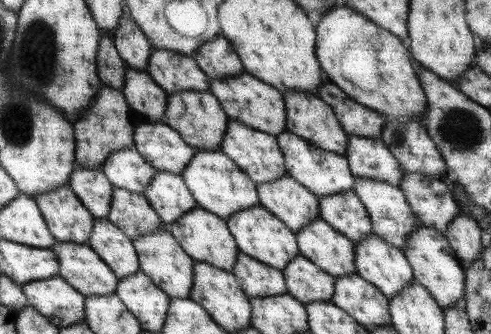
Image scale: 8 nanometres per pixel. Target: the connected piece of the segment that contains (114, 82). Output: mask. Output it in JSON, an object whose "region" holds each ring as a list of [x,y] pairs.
{"region":[[[102,32],[100,36],[96,53],[96,71],[99,82],[102,86],[121,92],[126,66],[117,55],[111,35],[108,32]]]}

